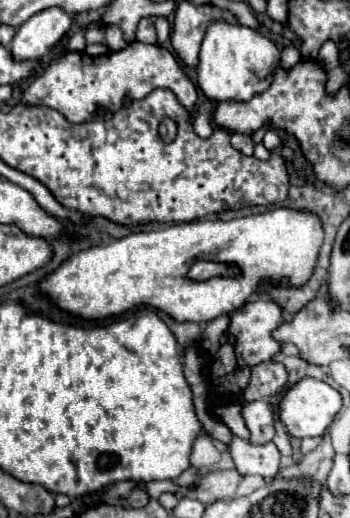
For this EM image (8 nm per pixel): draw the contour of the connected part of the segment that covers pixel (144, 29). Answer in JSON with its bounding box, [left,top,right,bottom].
[136,18,158,44]

